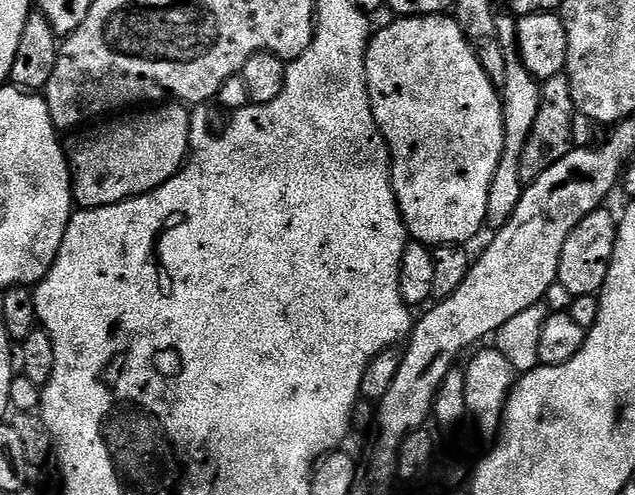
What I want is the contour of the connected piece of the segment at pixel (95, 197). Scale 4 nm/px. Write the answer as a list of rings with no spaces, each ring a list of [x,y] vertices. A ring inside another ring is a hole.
[[[162,103],[151,109],[154,110],[136,118],[130,129],[120,130],[111,141],[86,141],[79,149],[69,150],[70,172],[74,179],[74,204],[78,209],[99,209],[150,193],[156,187],[168,183],[168,179],[175,177],[185,165],[190,151],[191,110],[182,103]]]

